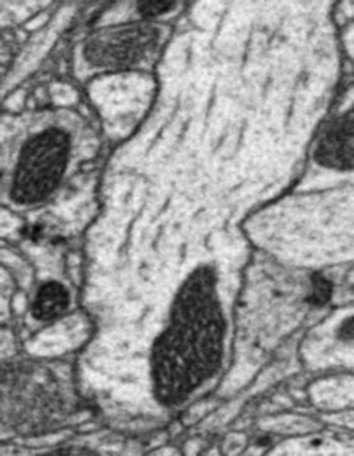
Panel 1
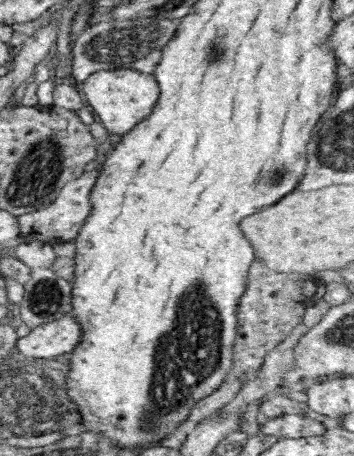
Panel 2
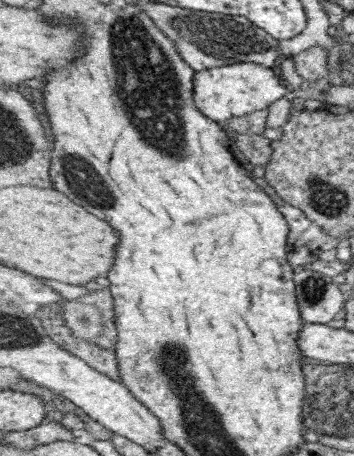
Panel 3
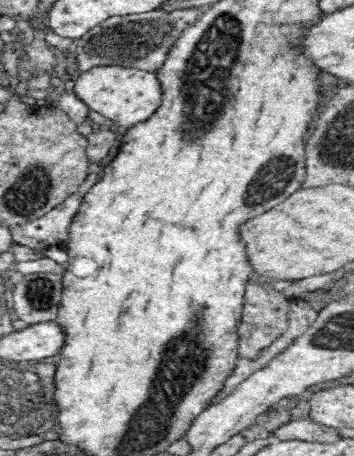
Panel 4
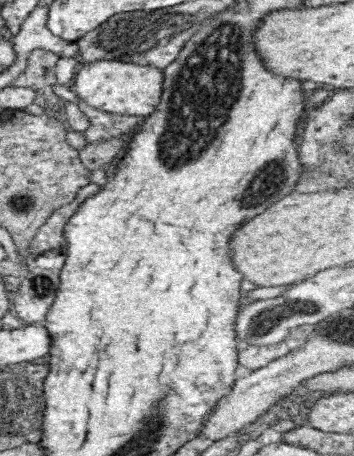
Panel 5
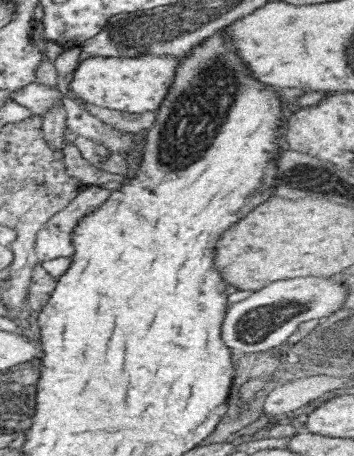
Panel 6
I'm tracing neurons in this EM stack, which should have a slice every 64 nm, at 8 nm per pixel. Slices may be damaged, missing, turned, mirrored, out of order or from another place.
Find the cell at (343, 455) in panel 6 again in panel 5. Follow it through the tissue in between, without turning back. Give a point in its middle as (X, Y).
(327, 444)

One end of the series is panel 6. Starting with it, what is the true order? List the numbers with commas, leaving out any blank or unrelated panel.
6, 5, 3, 4, 2, 1

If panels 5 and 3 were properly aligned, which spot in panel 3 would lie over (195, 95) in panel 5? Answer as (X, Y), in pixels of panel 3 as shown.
(158, 95)

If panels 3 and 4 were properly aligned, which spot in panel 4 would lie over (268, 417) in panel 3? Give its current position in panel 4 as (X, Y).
(85, 417)

